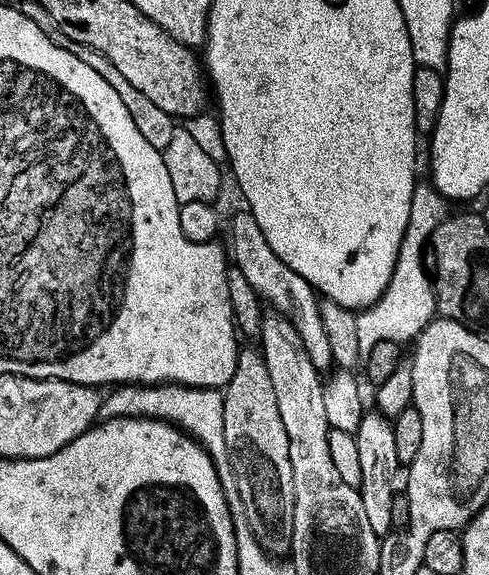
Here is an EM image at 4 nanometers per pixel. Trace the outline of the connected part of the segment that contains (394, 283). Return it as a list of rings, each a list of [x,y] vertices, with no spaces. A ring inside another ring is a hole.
[[[419,181],[415,185],[406,238],[398,249],[392,280],[382,293],[382,297],[357,315],[360,348],[363,352],[376,348],[376,344],[386,340],[399,344],[413,343],[418,333],[428,323],[434,321],[436,317],[434,283],[428,273],[428,266],[426,270],[425,264],[422,263],[422,253],[427,253],[430,237],[436,232],[436,228],[441,222],[447,221],[446,206],[448,207],[447,199],[443,198],[429,181]]]

